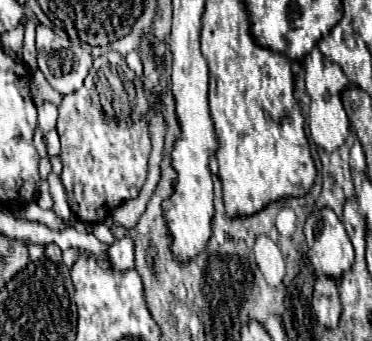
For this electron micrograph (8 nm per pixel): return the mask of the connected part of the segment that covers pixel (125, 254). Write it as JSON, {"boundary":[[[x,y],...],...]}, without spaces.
{"boundary":[[[121,238],[115,240],[107,250],[105,250],[105,258],[109,262],[109,266],[113,270],[125,272],[133,268],[133,246],[131,246],[131,238]]]}

